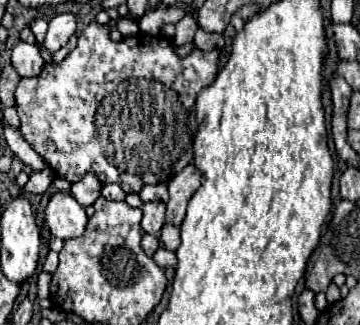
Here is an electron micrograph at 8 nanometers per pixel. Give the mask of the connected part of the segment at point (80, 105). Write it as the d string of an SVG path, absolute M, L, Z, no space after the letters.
M109 21L109 25L99 25L99 23L89 23L81 35L79 35L79 43L77 47L59 63L55 65L53 61L51 63L45 63L43 71L39 77L31 77L31 79L21 79L19 81L19 87L17 87L17 113L19 113L19 119L21 119L21 135L25 137L25 141L49 163L49 167L53 167L53 171L67 179L69 183L75 183L79 181L85 173L95 173L95 177L101 181L101 183L119 183L121 189L125 193L139 193L143 189L143 185L159 185L159 183L165 183L169 181L169 177L173 177L181 167L189 165L193 161L193 129L191 129L191 123L189 123L189 111L185 107L185 103L189 103L189 109L193 109L195 105L195 97L199 95L199 91L207 85L211 85L217 77L217 59L219 59L219 51L213 49L209 53L205 51L199 51L199 49L193 49L191 55L187 57L177 57L173 53L175 45L167 39L167 37L153 37L153 35L147 35L147 33L137 33L133 37L125 37L121 41L111 41L109 39L109 31L115 27L115 21Z

